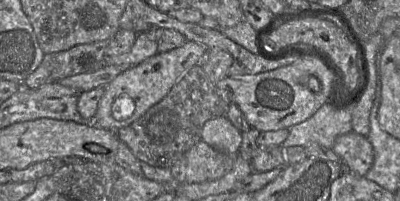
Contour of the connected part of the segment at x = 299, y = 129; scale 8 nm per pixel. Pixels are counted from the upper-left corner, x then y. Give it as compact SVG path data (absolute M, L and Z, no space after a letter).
M323 104L310 118L290 127L283 148L291 146L305 147L317 143L332 149L335 139L352 132L353 106L345 109L335 109L329 104Z

